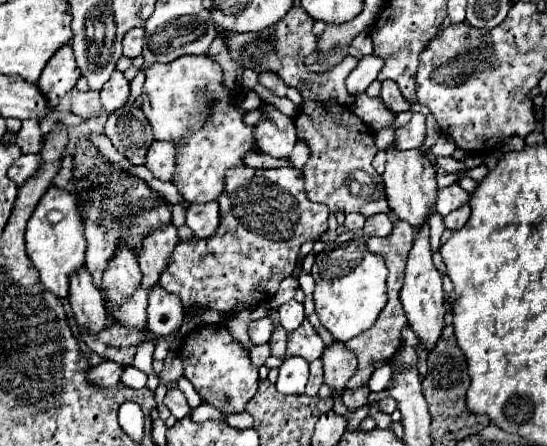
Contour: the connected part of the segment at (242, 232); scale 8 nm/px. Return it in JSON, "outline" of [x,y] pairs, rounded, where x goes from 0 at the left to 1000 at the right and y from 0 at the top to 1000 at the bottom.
{"outline":[[[536,374],[419,379],[419,388],[411,388],[411,433],[404,433],[400,464],[404,504],[397,509],[397,522],[375,536],[353,531],[346,540],[327,540],[291,626],[291,639],[309,657],[327,661],[335,684],[364,679],[371,697],[389,693],[400,702],[433,702],[463,684],[488,679],[510,648],[510,635],[536,612],[550,549],[558,540],[583,536],[583,527],[598,518],[598,460],[569,455],[561,446],[554,388]]]}

